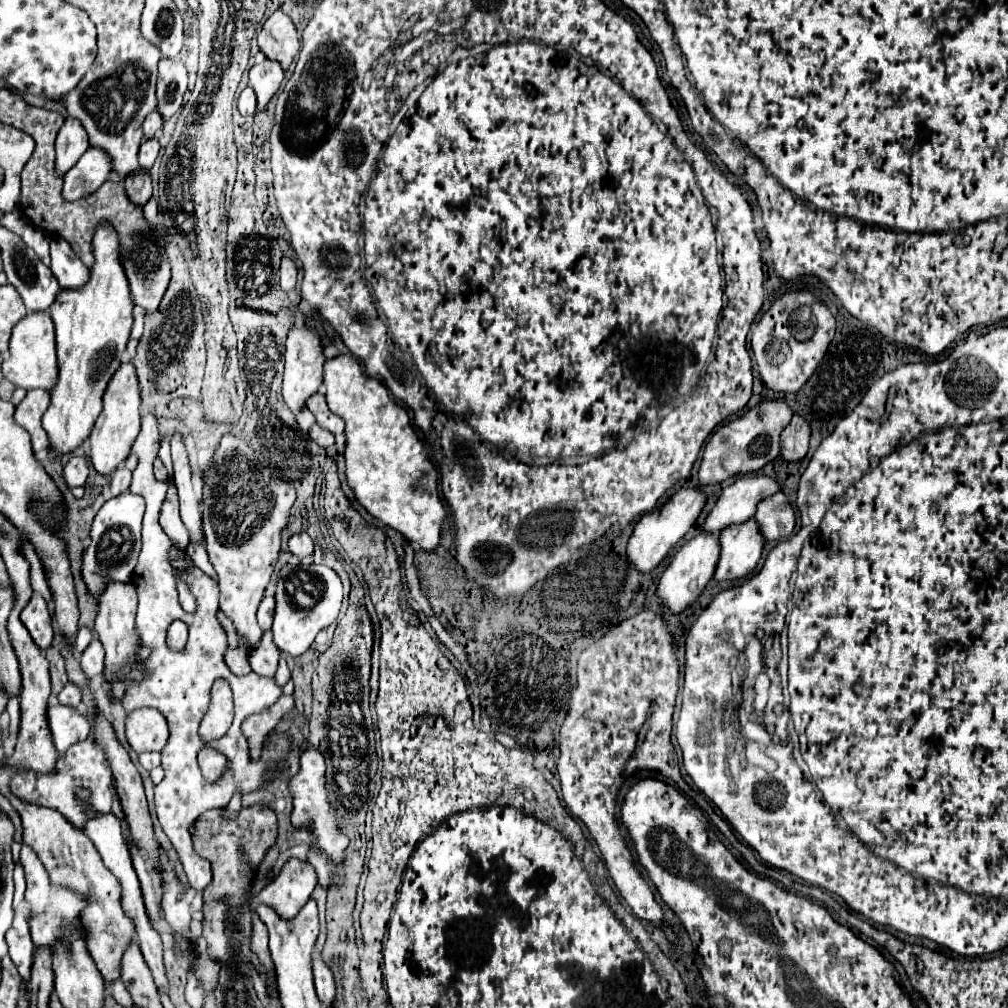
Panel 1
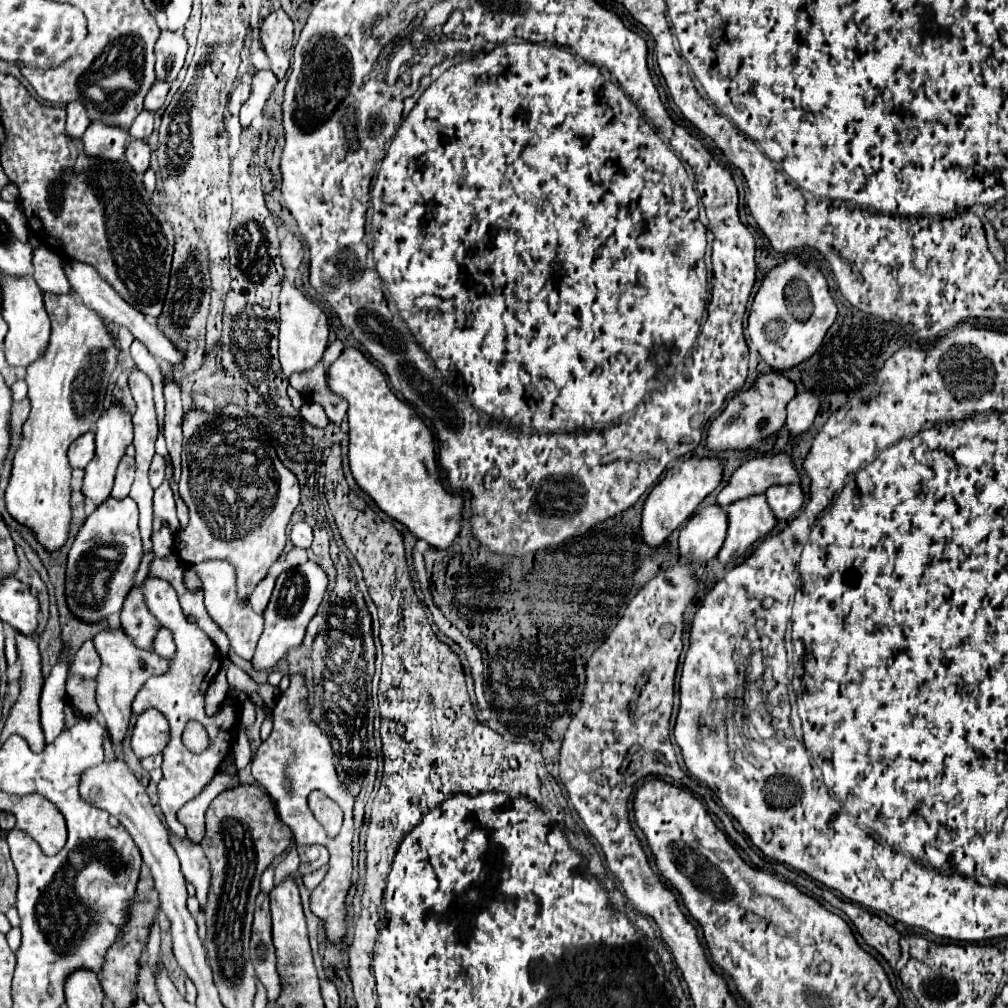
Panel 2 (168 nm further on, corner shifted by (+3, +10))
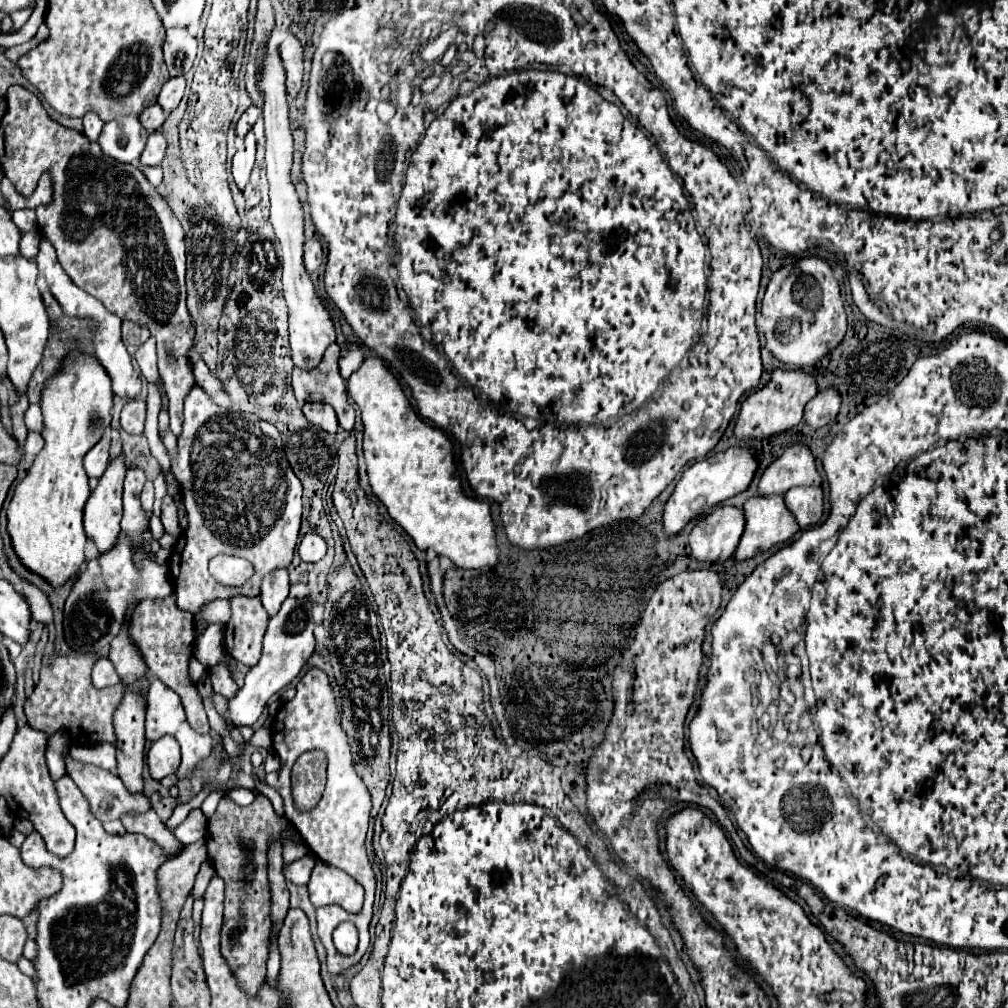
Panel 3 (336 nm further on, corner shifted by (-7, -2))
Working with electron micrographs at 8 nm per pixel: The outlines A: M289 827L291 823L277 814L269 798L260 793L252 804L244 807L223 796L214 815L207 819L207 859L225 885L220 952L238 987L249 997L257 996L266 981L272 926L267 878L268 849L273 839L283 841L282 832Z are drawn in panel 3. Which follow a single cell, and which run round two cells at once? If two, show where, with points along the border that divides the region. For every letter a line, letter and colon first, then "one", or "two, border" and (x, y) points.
A: one

